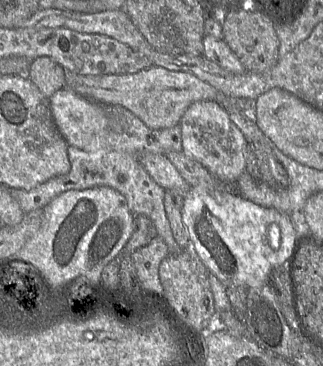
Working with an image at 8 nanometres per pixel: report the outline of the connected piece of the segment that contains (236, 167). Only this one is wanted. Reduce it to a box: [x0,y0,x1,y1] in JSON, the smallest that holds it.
[180,101,246,183]

